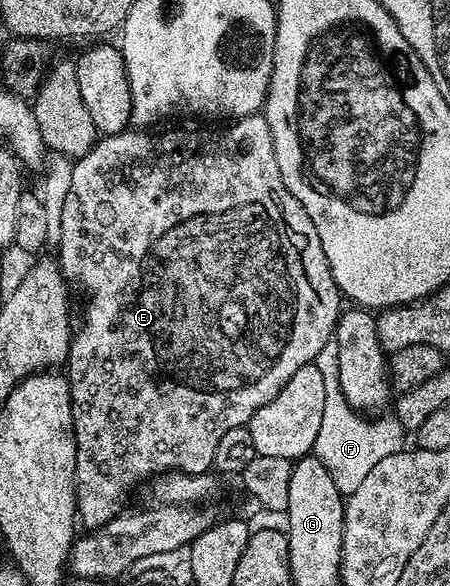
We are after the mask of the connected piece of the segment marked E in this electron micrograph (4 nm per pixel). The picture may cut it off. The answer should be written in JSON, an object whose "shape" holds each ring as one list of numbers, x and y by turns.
{"shape":[[263,113,247,114,244,118,238,118,229,121,229,126,224,126,221,130,164,130,161,134,151,134,153,131,148,128,129,128,122,131,121,134,110,134,101,137,90,148,90,152,86,152,83,156,75,159,72,163,73,176,71,177,70,192,66,195,66,204,63,205,62,213,62,238,58,247,58,261,60,269,64,271,64,277,69,283,78,285,84,288,85,294,88,296,88,303,84,306,84,319,79,319,78,325,75,327,72,343,68,349,68,360,66,363,66,377,68,379,68,387,70,388,70,396,72,397,72,423,74,424,74,432,76,433,76,512,81,523,84,522,89,531,100,529,105,526,110,520,117,518,125,509,124,506,128,502,128,489,131,486,136,486,139,482,144,482,155,479,157,476,165,473,161,466,122,466,120,458,114,454,114,446,112,446,112,438,110,436,110,428,112,428,112,416,116,416,116,412,160,412,160,420,162,420,162,430,190,430,188,432,188,440,184,440,180,452,182,452,182,468,179,473,182,474,206,474,213,469,210,456,214,456,215,450,218,449,218,440,222,440,222,432,226,432,229,428,238,428,239,426,247,426,248,422,254,416,254,412,258,412,258,408,262,408,262,404,270,404,270,400,274,400,274,396,278,396,278,392,282,392,282,388,286,384,286,380,290,380,290,376,294,376,294,372,298,372,298,368,302,368,306,364,316,362,319,359,319,354,324,349,329,349,330,343,333,341,336,333,336,321,340,319,342,313,342,295,340,289,336,286,334,276,330,272,330,264,326,260,326,252,322,252,322,240,318,240,318,232,314,228,314,224,310,220,310,216,306,212,306,208,302,208,302,204,298,199,289,197,286,184,282,180,282,172,278,170,278,156,274,154,274,136,270,136,270,124,266,124]]}

